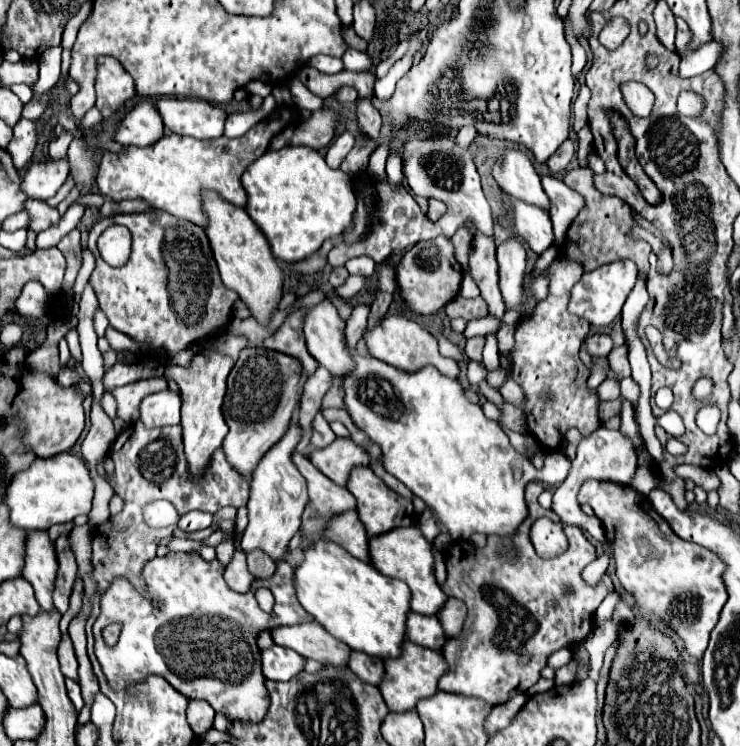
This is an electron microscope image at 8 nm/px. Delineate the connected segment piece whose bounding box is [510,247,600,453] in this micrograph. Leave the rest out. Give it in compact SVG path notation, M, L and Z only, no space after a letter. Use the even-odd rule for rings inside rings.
M562 247L558 249L558 257L552 261L548 269L542 271L544 277L550 279L550 293L544 301L540 301L530 315L524 315L516 327L516 345L510 351L512 369L510 377L522 387L526 403L524 415L530 435L538 441L544 453L558 451L562 447L562 439L570 427L576 427L584 437L598 429L598 395L588 389L588 369L580 369L578 375L578 351L582 341L588 337L590 325L588 321L568 313L568 301L572 287L581 279L584 267L580 261L562 257ZM542 393L550 393L554 397L552 403L544 403L540 399Z

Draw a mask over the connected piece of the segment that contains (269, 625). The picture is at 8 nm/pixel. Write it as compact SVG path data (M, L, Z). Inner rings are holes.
M198 553L154 557L144 567L144 581L148 595L160 601L158 609L152 607L146 595L136 593L128 579L112 583L102 595L102 611L94 623L96 657L112 689L124 691L148 675L160 675L178 693L188 699L208 701L216 713L226 715L232 723L260 723L266 717L270 697L264 685L256 637L260 631L314 621L314 617L300 605L294 587L294 567L284 559L280 559L270 579L256 579L244 595L226 585L224 569L218 559L204 561ZM264 583L276 597L272 613L264 613L254 597ZM110 623L120 625L120 641L114 647L108 647L102 639L102 631Z

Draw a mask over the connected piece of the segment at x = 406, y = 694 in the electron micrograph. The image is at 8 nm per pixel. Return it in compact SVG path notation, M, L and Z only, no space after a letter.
M404 641L402 657L388 659L388 661L384 661L384 665L386 665L386 675L378 689L380 689L388 709L394 713L404 713L404 711L416 709L416 703L420 699L428 699L438 691L438 679L444 673L448 673L448 663L440 651L430 651L430 649L424 649L410 641Z

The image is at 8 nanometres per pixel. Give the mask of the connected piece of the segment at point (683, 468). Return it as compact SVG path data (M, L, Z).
M680 465L680 467L676 467L676 473L684 479L692 479L704 491L720 491L720 479L716 477L716 473L712 469L694 467L694 465Z

